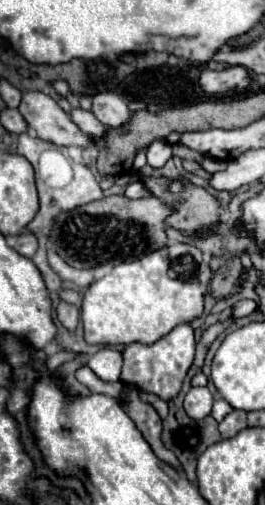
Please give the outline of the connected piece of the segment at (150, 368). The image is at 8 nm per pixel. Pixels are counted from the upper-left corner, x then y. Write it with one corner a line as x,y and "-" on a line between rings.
189,324
175,326
167,336
157,340
151,346
143,344
129,344
123,350
123,370
121,370
121,382
137,386
139,390
147,394
155,394
163,400
173,400
181,392
183,380
193,364
195,356
195,338
193,328

